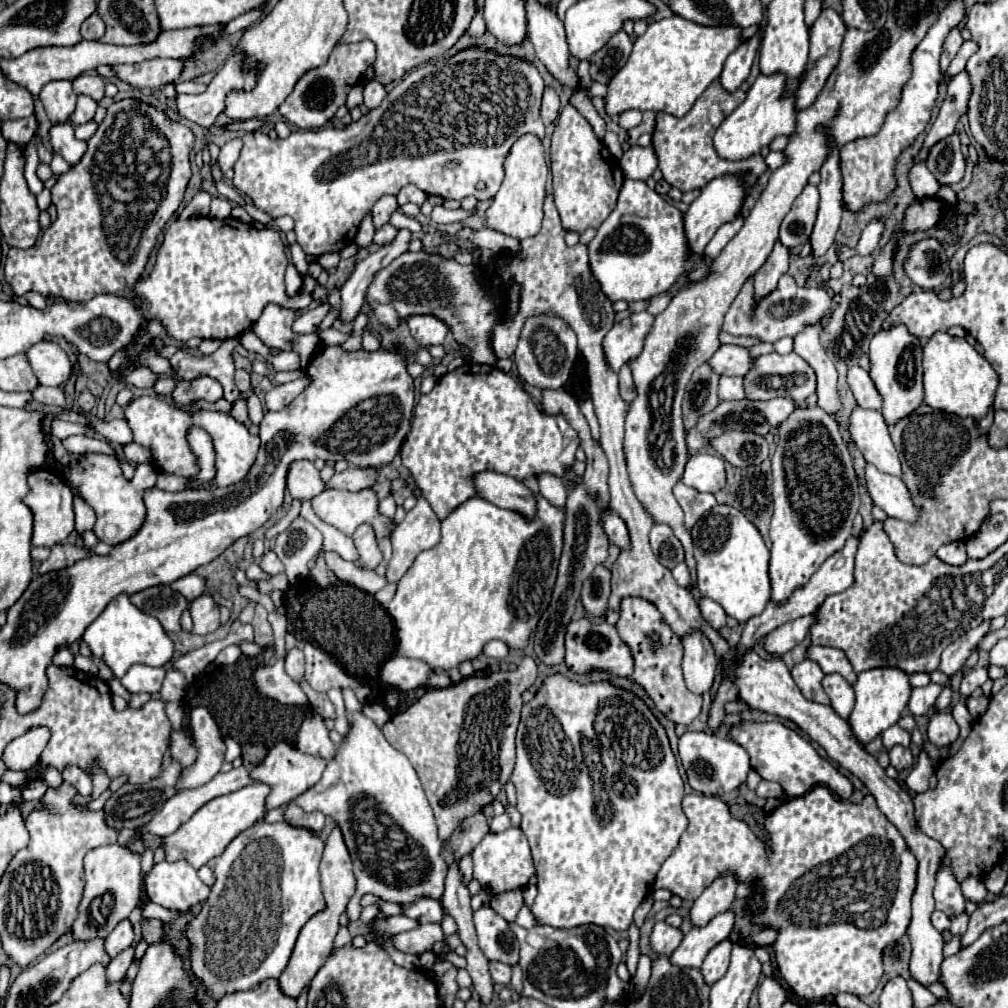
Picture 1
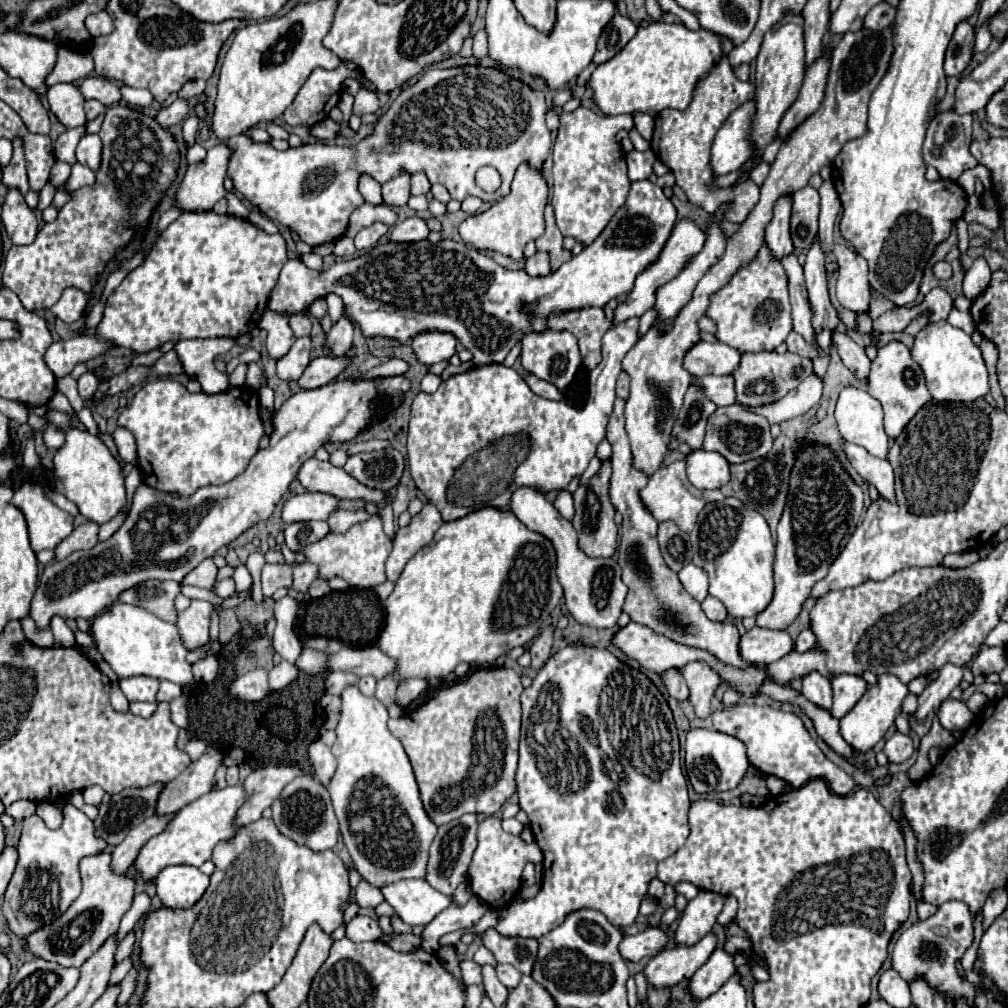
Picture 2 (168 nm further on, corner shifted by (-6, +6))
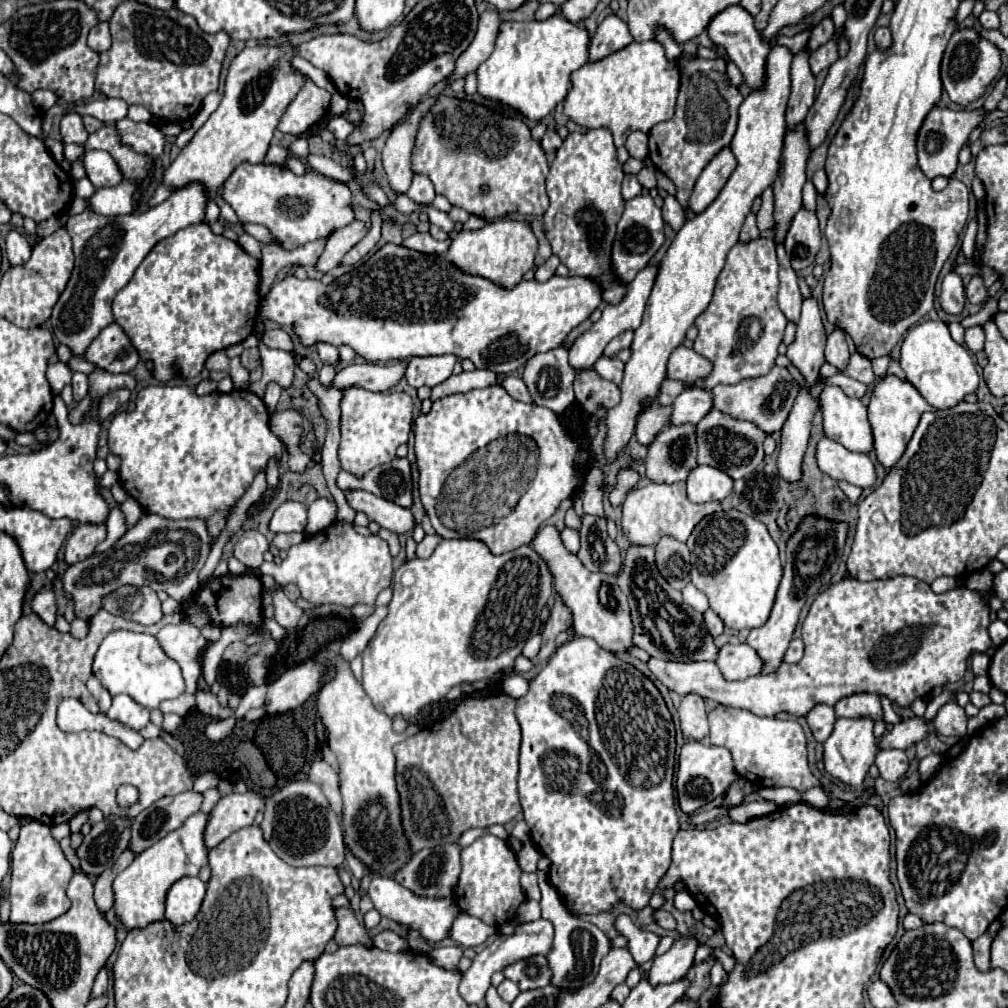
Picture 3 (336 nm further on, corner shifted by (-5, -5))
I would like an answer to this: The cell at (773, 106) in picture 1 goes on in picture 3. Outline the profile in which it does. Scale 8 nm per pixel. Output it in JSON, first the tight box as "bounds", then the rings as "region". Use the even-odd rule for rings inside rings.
{"bounds":[686,147,736,215],"region":[[[724,147],[698,177],[686,207],[696,215],[702,213],[716,199],[716,195],[720,193],[720,189],[724,187],[734,169],[736,169],[736,159],[732,157],[730,147]]]}

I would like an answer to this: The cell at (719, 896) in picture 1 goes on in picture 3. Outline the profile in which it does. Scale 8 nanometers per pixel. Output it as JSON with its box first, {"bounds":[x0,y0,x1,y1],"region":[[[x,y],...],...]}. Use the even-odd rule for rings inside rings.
{"bounds":[648,937,698,987],"region":[[[682,937],[674,941],[674,945],[664,955],[654,959],[648,971],[648,983],[656,987],[656,985],[666,985],[666,983],[674,983],[676,979],[682,979],[692,967],[696,949],[698,949],[698,941],[694,937]]]}

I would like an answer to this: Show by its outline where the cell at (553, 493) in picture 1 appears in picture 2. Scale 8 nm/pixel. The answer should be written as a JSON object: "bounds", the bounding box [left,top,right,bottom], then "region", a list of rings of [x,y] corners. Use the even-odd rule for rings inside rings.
{"bounds":[555,490,573,520],"region":[[[561,490],[561,492],[557,492],[557,498],[555,498],[555,508],[559,510],[559,514],[563,516],[563,518],[567,518],[567,520],[571,520],[573,518],[573,494],[569,492],[569,490]]]}

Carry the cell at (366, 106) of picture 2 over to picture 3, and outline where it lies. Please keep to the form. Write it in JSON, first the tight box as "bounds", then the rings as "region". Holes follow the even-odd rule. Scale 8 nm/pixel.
{"bounds":[326,117,354,141],"region":[[[332,117],[332,119],[328,121],[326,129],[328,129],[328,131],[332,131],[334,139],[344,141],[344,139],[354,131],[354,125],[352,125],[350,121],[346,121],[344,117]]]}

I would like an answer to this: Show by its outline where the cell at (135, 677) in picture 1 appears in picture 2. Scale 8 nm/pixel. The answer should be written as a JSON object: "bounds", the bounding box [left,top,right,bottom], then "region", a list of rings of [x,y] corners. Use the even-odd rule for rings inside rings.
{"bounds":[119,676,159,702],"region":[[[131,676],[119,682],[123,694],[129,702],[141,700],[141,702],[155,702],[159,680],[153,680],[153,676]]]}

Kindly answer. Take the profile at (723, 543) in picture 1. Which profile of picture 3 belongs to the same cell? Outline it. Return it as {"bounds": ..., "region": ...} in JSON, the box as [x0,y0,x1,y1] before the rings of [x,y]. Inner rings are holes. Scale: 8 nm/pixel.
{"bounds":[688,509,782,631],"region":[[[738,509],[718,511],[716,515],[704,517],[694,527],[688,549],[692,551],[692,585],[706,593],[710,609],[718,613],[726,627],[740,631],[762,627],[768,621],[782,579],[782,563],[778,547],[764,523]]]}

